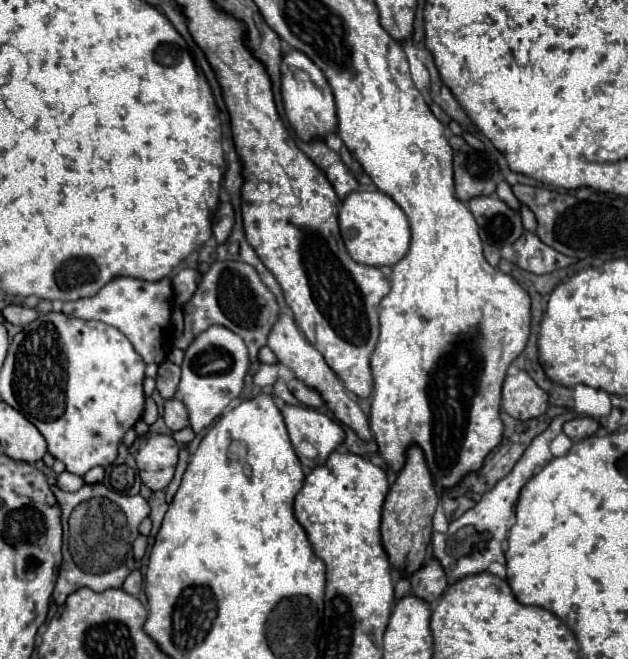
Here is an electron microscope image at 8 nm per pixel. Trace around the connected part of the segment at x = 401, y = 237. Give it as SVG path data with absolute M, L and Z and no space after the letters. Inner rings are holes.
M353 191L349 193L339 209L341 237L349 255L357 263L373 267L393 267L409 251L411 229L403 209L381 191Z

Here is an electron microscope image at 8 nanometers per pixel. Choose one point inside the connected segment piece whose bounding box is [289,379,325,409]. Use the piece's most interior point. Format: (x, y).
(307, 396)

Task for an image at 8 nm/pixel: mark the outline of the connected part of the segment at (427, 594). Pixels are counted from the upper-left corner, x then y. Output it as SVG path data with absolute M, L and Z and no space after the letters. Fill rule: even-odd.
M429 559L411 575L411 593L425 601L435 601L447 587L447 577L437 559Z

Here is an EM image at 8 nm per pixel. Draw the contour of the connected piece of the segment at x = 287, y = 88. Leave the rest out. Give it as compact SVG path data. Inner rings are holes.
M291 49L283 55L281 95L283 95L283 103L285 103L285 115L303 141L311 141L313 137L325 137L327 133L335 131L337 113L335 113L335 99L333 99L331 87L323 75L323 71L319 71L319 67L315 67L315 63L311 63L311 59L307 59L307 55L303 55L303 51Z

